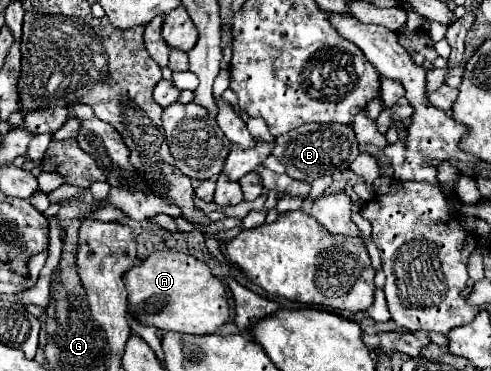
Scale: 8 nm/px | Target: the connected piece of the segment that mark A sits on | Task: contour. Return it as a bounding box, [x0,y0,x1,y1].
[126,251,230,335]

